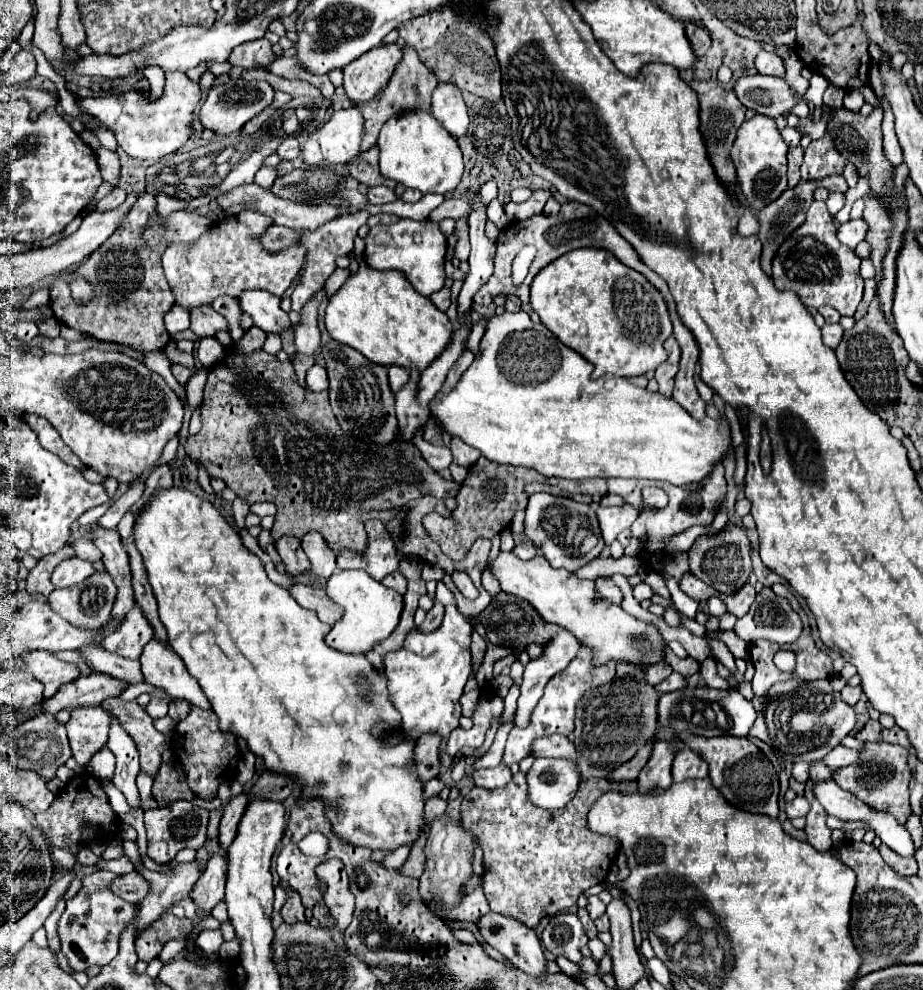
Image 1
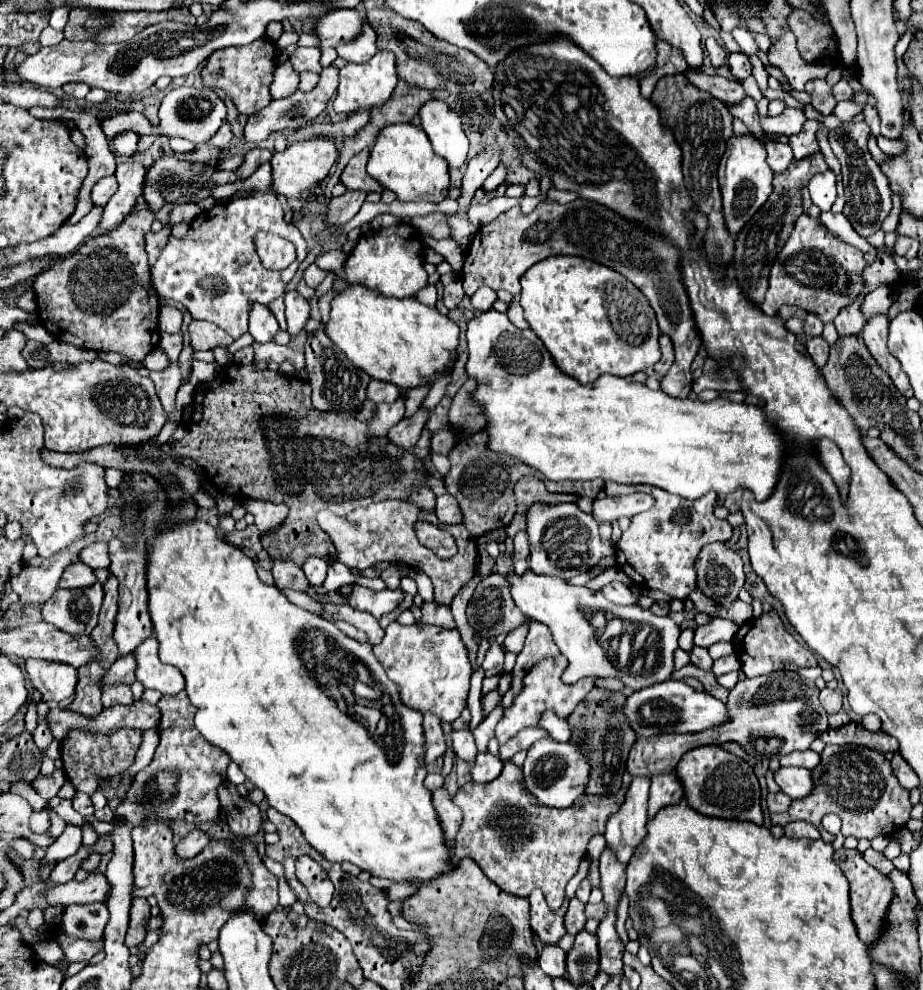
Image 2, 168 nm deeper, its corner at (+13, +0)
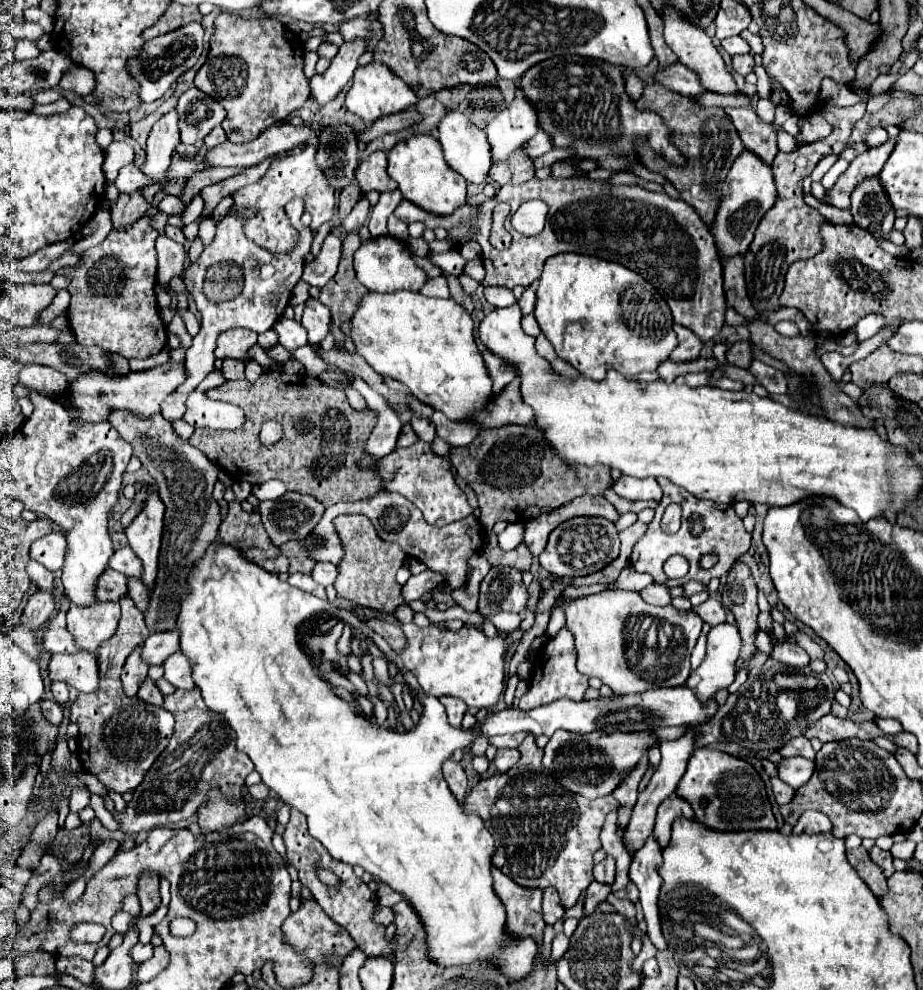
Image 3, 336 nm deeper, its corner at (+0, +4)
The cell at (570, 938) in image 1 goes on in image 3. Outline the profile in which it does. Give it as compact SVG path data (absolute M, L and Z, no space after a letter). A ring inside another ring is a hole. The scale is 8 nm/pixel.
M544 888L544 898L542 898L542 914L546 924L556 924L564 916L564 908L560 904L558 892L554 888Z

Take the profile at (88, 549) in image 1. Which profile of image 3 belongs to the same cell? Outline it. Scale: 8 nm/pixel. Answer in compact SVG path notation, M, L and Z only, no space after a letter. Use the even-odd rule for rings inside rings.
M126 546L114 552L110 558L110 568L126 574L128 578L140 578L142 576L142 562L136 558L136 554Z

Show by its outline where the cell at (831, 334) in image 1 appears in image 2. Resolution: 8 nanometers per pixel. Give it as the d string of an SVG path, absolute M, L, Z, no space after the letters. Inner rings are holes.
M811 336L805 340L805 346L813 358L813 362L821 368L824 366L829 357L829 344L824 340L823 336Z

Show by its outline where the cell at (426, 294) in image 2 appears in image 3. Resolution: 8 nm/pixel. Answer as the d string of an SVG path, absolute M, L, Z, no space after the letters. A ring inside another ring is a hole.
M438 276L438 278L430 278L422 288L420 292L424 296L438 296L438 298L450 298L450 292L448 292L448 284L446 284L446 278L444 276Z

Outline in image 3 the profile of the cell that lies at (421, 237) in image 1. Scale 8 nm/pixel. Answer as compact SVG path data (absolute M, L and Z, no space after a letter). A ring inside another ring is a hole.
M390 236L362 242L362 246L354 254L354 270L358 280L362 280L372 292L398 292L398 290L418 292L428 280L426 272L414 264L410 248L404 242L398 242L396 238Z

